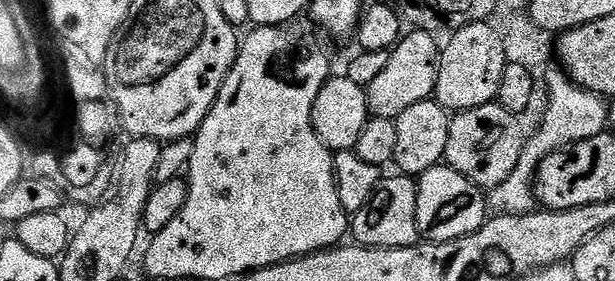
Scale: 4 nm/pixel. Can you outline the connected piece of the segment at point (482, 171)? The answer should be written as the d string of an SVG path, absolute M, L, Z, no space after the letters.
M498 103L468 109L452 117L450 139L446 139L444 161L451 169L458 171L466 179L491 191L510 179L510 171L518 167L518 159L524 150L526 132L520 126L521 118L506 111Z

